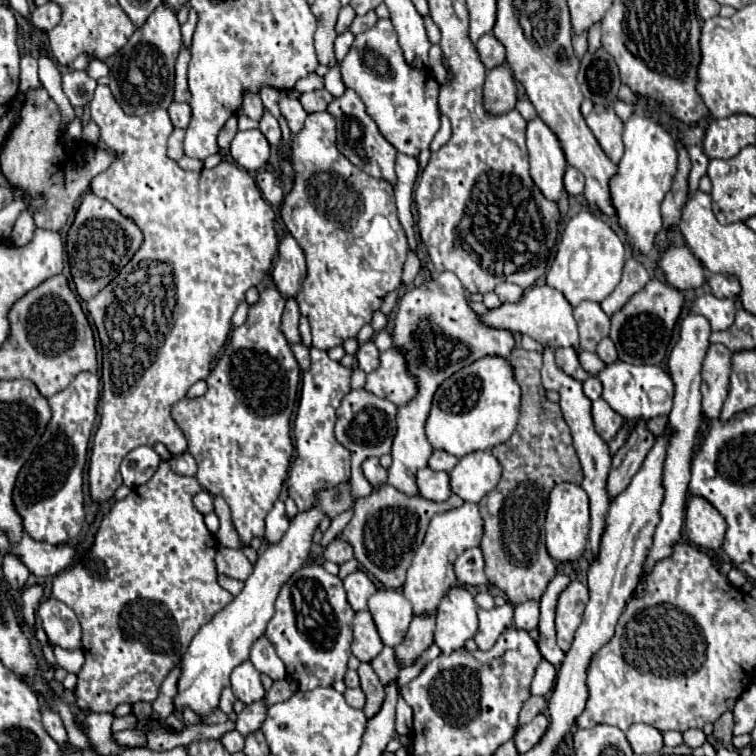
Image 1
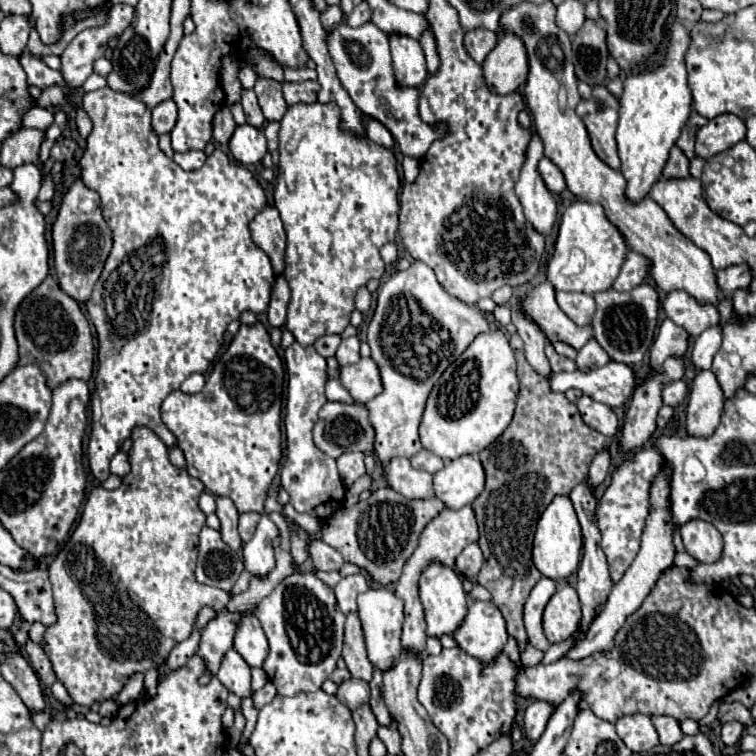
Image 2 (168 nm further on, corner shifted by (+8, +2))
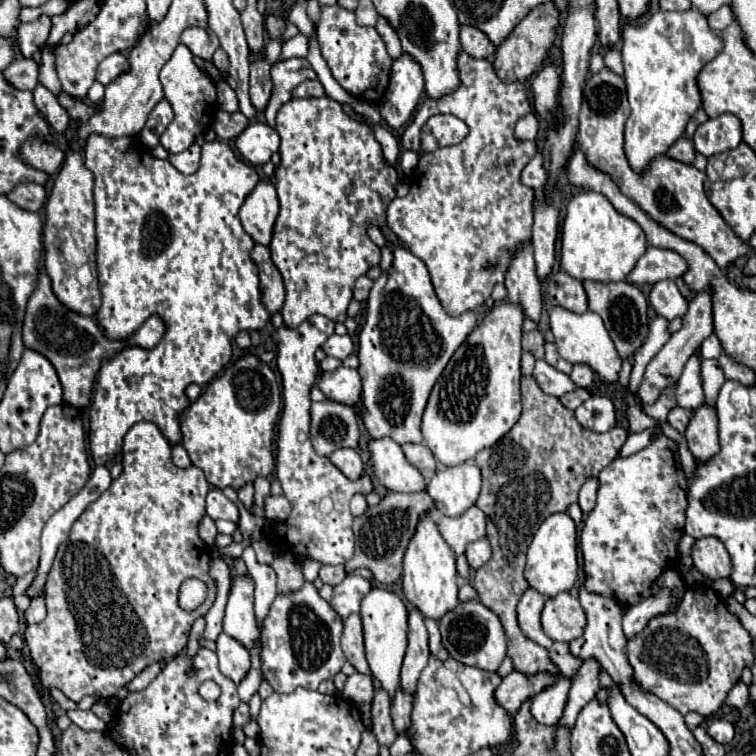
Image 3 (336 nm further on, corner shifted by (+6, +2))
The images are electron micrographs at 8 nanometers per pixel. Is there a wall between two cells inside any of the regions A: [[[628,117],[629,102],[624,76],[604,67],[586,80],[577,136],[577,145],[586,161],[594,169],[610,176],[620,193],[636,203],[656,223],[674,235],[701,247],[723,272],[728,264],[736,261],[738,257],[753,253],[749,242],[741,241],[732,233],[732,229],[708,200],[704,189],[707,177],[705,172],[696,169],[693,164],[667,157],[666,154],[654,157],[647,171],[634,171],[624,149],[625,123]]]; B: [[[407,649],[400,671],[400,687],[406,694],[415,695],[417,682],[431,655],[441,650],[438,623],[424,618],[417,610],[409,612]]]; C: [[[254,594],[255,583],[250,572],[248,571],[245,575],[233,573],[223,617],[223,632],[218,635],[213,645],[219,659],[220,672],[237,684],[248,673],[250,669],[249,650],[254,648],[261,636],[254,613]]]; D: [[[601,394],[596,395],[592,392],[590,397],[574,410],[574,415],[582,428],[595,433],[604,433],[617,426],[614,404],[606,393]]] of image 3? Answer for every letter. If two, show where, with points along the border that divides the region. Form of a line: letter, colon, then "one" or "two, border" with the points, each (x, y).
A: one
B: two, border (425, 618), (423, 622), (428, 635), (428, 650), (431, 654)
C: two, border (223, 632), (239, 640), (249, 649)
D: one

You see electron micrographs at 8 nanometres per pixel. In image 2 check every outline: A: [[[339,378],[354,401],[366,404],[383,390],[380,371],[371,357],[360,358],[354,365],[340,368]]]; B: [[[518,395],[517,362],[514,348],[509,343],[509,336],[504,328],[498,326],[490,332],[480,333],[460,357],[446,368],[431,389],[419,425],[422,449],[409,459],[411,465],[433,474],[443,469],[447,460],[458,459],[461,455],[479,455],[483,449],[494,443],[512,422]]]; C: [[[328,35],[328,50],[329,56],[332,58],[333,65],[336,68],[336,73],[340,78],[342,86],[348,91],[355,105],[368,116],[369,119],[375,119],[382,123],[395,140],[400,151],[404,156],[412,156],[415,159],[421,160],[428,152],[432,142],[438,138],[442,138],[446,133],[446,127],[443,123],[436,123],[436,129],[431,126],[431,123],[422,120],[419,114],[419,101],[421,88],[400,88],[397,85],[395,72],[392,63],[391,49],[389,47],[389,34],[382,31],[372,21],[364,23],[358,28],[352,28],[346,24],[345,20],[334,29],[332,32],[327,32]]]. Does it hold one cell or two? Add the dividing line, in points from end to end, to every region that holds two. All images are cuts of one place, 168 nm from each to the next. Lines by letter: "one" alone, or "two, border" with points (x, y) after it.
A: one
B: two, border (422, 448), (437, 454), (445, 461)
C: one

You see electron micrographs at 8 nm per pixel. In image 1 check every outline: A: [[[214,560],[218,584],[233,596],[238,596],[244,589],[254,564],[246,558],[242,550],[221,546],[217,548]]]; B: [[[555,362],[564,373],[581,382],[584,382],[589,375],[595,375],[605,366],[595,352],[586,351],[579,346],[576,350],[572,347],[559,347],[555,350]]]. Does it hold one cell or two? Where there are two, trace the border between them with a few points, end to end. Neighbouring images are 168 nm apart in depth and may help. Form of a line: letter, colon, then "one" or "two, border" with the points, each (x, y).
A: two, border (218, 575), (225, 574), (244, 582)
B: two, border (575, 350), (579, 364), (589, 374)

